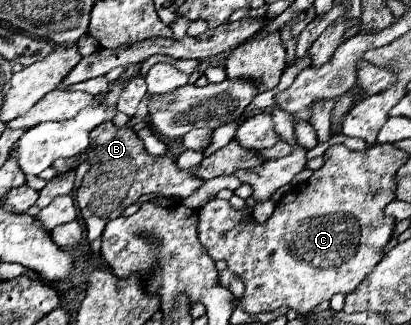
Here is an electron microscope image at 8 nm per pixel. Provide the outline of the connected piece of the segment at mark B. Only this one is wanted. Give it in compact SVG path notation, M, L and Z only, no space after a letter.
M112 121L98 125L92 133L94 149L90 153L92 169L86 173L80 189L76 191L76 203L82 211L86 223L86 239L94 241L102 235L106 221L120 217L122 211L138 201L142 195L162 195L162 197L188 197L204 181L180 171L170 157L154 157L146 153L144 143L138 139L134 129L116 127Z

